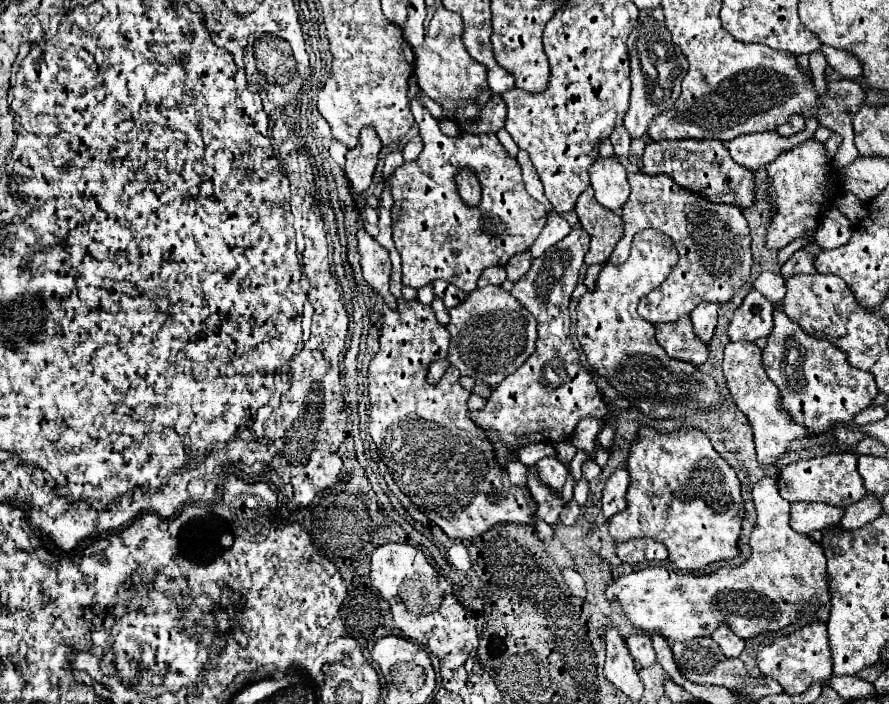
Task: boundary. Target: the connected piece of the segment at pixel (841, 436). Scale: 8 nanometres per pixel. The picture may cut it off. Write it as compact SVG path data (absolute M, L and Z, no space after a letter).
M846 426L836 428L836 442L816 448L788 450L774 462L766 464L764 478L752 488L752 500L756 506L756 526L750 534L750 556L740 566L722 566L712 574L694 576L676 570L666 570L664 566L648 566L644 570L632 572L608 584L608 600L620 600L626 618L646 630L660 632L670 642L684 642L698 636L712 636L720 622L728 622L732 632L748 640L762 632L782 630L798 620L798 602L814 602L818 606L830 602L826 560L820 552L820 544L812 542L808 536L792 532L788 524L790 502L786 502L776 488L776 478L780 470L798 460L810 460L812 456L826 456L836 452L852 454L856 450L856 440L868 438L866 432L848 430Z

